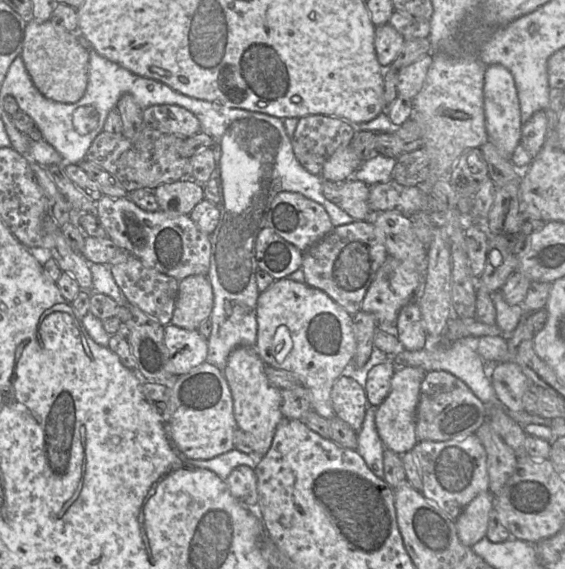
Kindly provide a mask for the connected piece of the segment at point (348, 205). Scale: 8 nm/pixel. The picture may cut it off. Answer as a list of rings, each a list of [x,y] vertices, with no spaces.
[[[353,177],[343,181],[341,200],[337,204],[342,210],[357,221],[371,220],[374,214],[369,207],[370,187]]]

